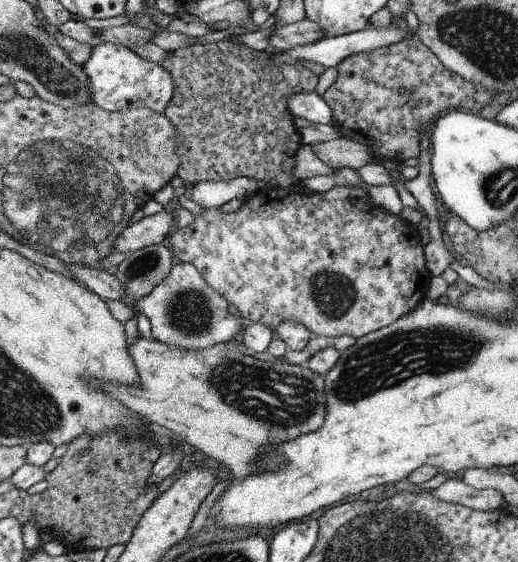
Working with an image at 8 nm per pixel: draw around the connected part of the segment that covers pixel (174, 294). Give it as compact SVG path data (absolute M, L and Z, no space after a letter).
M189 263L172 266L166 277L157 286L154 286L151 292L132 302L132 308L136 313L141 312L149 320L150 333L153 339L166 345L191 350L204 349L220 343L225 346L231 343L233 337L238 338L239 332L241 332L239 318L227 312L227 305L226 300L207 285L198 270Z

